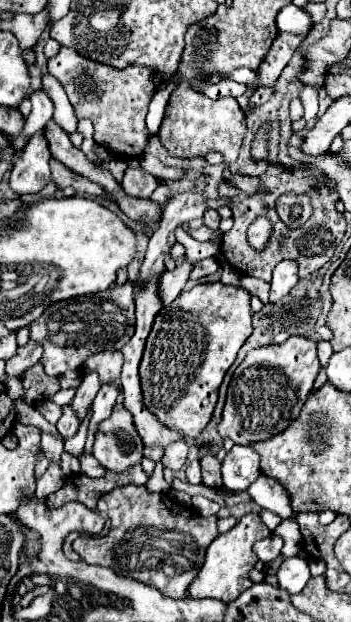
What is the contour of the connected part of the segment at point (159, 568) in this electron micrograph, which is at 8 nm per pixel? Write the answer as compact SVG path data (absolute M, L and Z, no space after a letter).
M145 486L115 488L113 492L107 492L105 496L101 496L97 510L107 514L111 526L109 526L107 536L103 536L103 538L77 538L73 542L73 550L81 556L83 562L105 566L105 568L111 568L119 576L127 576L127 578L133 578L137 582L155 586L165 596L187 598L187 590L203 566L205 548L219 534L217 524L215 524L217 516L201 516L193 508L183 506L181 502L177 502L175 498L171 498L167 494L147 492Z

